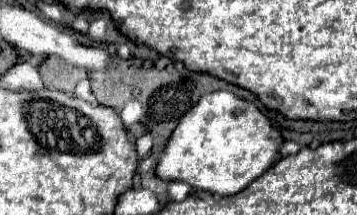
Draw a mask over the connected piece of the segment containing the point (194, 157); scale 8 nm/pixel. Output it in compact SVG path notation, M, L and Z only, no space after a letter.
M215 91L211 95L201 97L201 103L197 103L197 107L193 107L193 111L187 111L187 115L183 115L183 119L179 121L177 129L173 131L165 151L159 157L155 173L161 179L187 181L195 189L205 189L205 191L227 197L227 195L239 193L253 179L257 179L259 175L269 171L269 167L273 167L273 163L277 163L281 159L281 153L279 153L281 145L283 145L281 133L269 123L269 119L251 101L239 99L229 91Z

